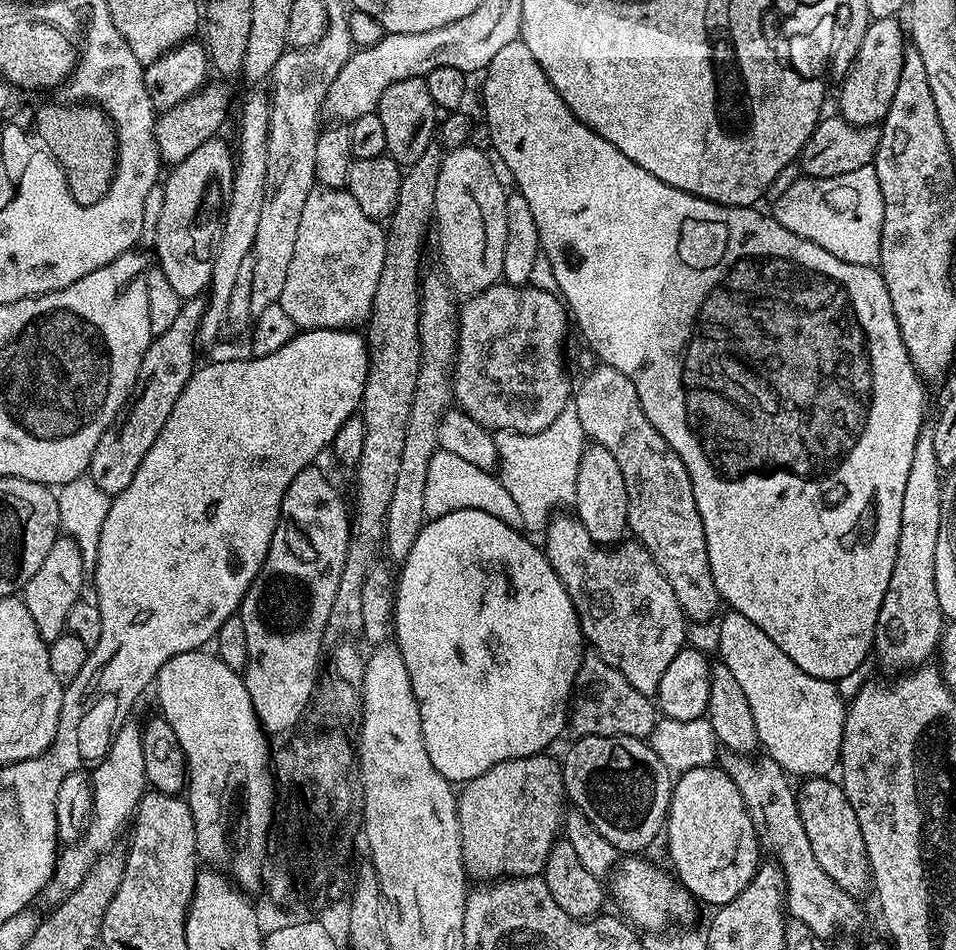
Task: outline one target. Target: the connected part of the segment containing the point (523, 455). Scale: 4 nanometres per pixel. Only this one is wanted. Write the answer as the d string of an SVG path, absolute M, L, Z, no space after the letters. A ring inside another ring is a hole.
M569 406L546 426L534 434L521 432L497 432L496 459L498 475L502 486L510 490L510 498L522 510L522 518L529 524L547 525L550 513L559 504L571 505L576 499L578 486L578 462L586 447L586 437L582 430L582 421L578 419L578 410Z

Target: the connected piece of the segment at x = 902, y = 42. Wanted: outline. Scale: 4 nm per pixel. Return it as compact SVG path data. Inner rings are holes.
M897 17L872 20L856 51L850 70L839 81L839 115L846 122L858 127L879 125L886 118L898 90L898 78L902 78L902 62L906 47L906 28Z

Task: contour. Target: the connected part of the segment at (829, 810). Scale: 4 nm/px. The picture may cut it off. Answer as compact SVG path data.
M814 776L799 785L796 805L802 818L802 826L806 826L806 838L810 838L810 850L814 850L814 858L818 858L818 866L846 890L846 894L857 898L869 895L872 884L872 868L868 864L866 842L862 842L862 830L858 826L858 814L854 814L854 806L850 806L850 798L846 798L843 787L832 778Z

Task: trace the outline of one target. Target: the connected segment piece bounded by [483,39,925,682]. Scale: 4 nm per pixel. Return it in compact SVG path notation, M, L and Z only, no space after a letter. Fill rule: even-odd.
M518 39L502 46L502 50L498 50L498 54L494 54L494 58L488 63L484 78L485 117L483 116L483 119L490 130L492 147L498 150L498 154L502 154L504 161L510 166L515 187L522 194L522 198L526 198L530 211L534 214L534 226L538 226L540 251L550 262L550 270L554 270L556 292L562 297L567 307L575 331L576 328L580 331L581 338L588 343L589 350L597 356L595 359L599 363L614 366L614 370L622 370L622 374L626 374L626 378L630 378L630 382L634 382L634 390L638 390L638 402L642 402L642 410L646 414L646 418L650 418L650 426L654 426L654 430L658 430L658 434L662 434L662 438L666 438L666 442L679 454L690 474L694 502L698 502L702 530L706 530L706 550L710 558L710 574L714 578L714 586L718 590L721 601L731 611L746 614L746 618L750 618L750 622L754 622L754 626L758 626L758 630L762 630L762 634L766 634L766 638L770 638L770 642L774 642L774 646L778 646L782 650L782 654L786 654L786 658L790 658L790 662L794 662L802 670L806 670L806 674L819 680L841 682L840 680L846 679L851 672L859 670L860 663L870 656L874 648L878 610L882 610L882 598L886 598L886 586L890 586L890 574L894 574L894 558L898 554L898 534L902 526L902 493L906 490L906 478L910 474L910 462L914 459L916 440L925 427L925 381L910 362L910 354L902 340L902 334L898 328L898 318L894 316L894 306L890 302L890 294L886 290L886 282L875 267L858 266L854 262L842 262L842 258L834 258L834 254L830 254L830 250L822 250L822 246L818 246L806 238L798 238L798 234L790 234L790 230L786 230L786 226L777 222L775 215L763 216L762 213L756 212L760 210L755 207L731 208L725 204L715 204L689 192L678 190L674 186L654 178L654 174L646 174L646 170L642 170L642 166L630 162L630 158L626 158L626 154L622 154L614 146L610 146L610 142L606 142L606 138L602 138L597 132L590 130L573 114L570 106L566 106L566 102L562 102L558 90L554 90L550 78L546 78L542 66L538 66L538 62L534 62L534 54L530 54L530 49L521 40Z

